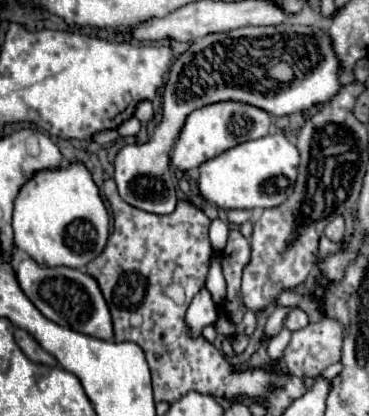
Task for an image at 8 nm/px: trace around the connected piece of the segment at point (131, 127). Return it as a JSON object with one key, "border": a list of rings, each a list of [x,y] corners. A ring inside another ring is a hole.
{"border":[[[131,117],[131,119],[129,119],[129,121],[125,121],[117,131],[119,131],[119,135],[121,135],[121,137],[127,137],[127,135],[137,135],[137,133],[139,133],[139,127],[141,127],[139,119]]]}

